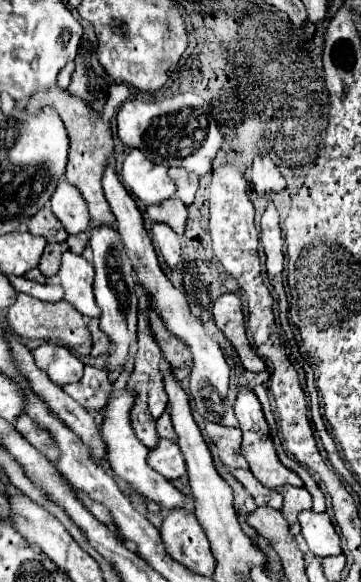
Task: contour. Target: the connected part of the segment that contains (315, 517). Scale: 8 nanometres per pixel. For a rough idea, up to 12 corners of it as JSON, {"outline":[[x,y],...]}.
{"outline":[[302,511],[298,519],[316,557],[342,553],[328,513]]}

